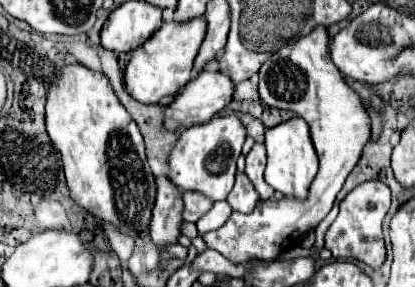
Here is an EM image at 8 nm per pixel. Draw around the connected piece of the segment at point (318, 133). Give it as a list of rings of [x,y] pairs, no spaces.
[[[316,26],[312,34],[300,36],[274,52],[258,72],[262,102],[274,108],[292,110],[308,122],[320,170],[310,186],[310,196],[304,202],[296,202],[296,198],[258,202],[252,214],[232,212],[224,226],[202,236],[208,248],[218,250],[234,264],[242,264],[252,258],[274,260],[280,252],[298,246],[302,234],[308,228],[316,228],[316,224],[332,210],[336,194],[342,190],[346,176],[360,160],[362,148],[368,142],[370,118],[356,92],[344,82],[344,76],[336,66],[332,66],[328,44],[330,38],[326,28]]]

